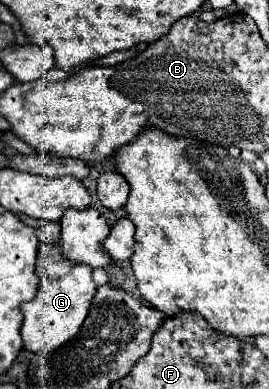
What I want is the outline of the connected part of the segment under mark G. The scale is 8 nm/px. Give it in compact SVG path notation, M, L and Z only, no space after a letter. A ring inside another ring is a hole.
M41 245L41 251L39 251L41 287L33 301L27 301L21 305L21 311L23 311L21 337L23 337L25 349L29 349L31 353L53 353L79 333L97 289L97 285L91 279L91 271L93 271L91 267L69 263L61 255L59 245L55 247Z

